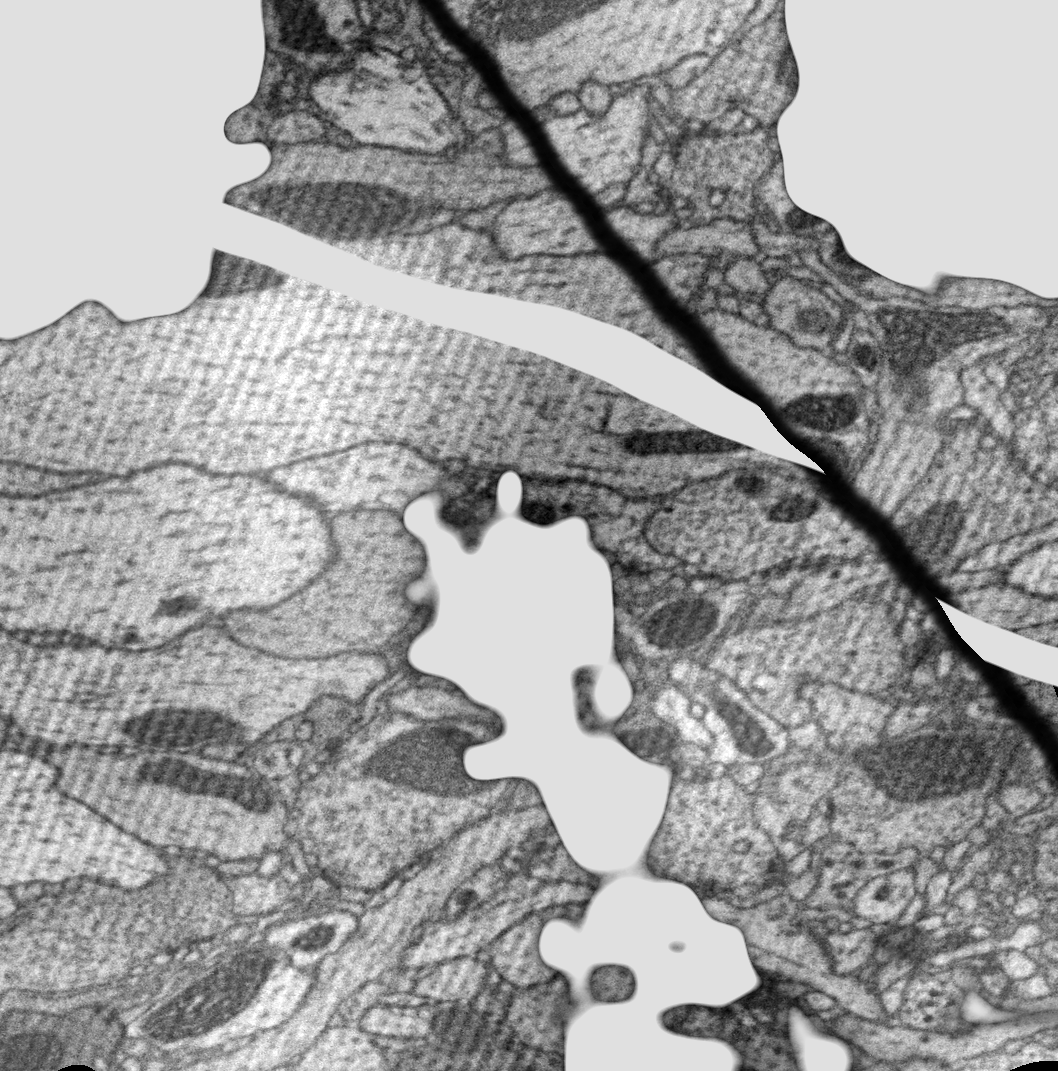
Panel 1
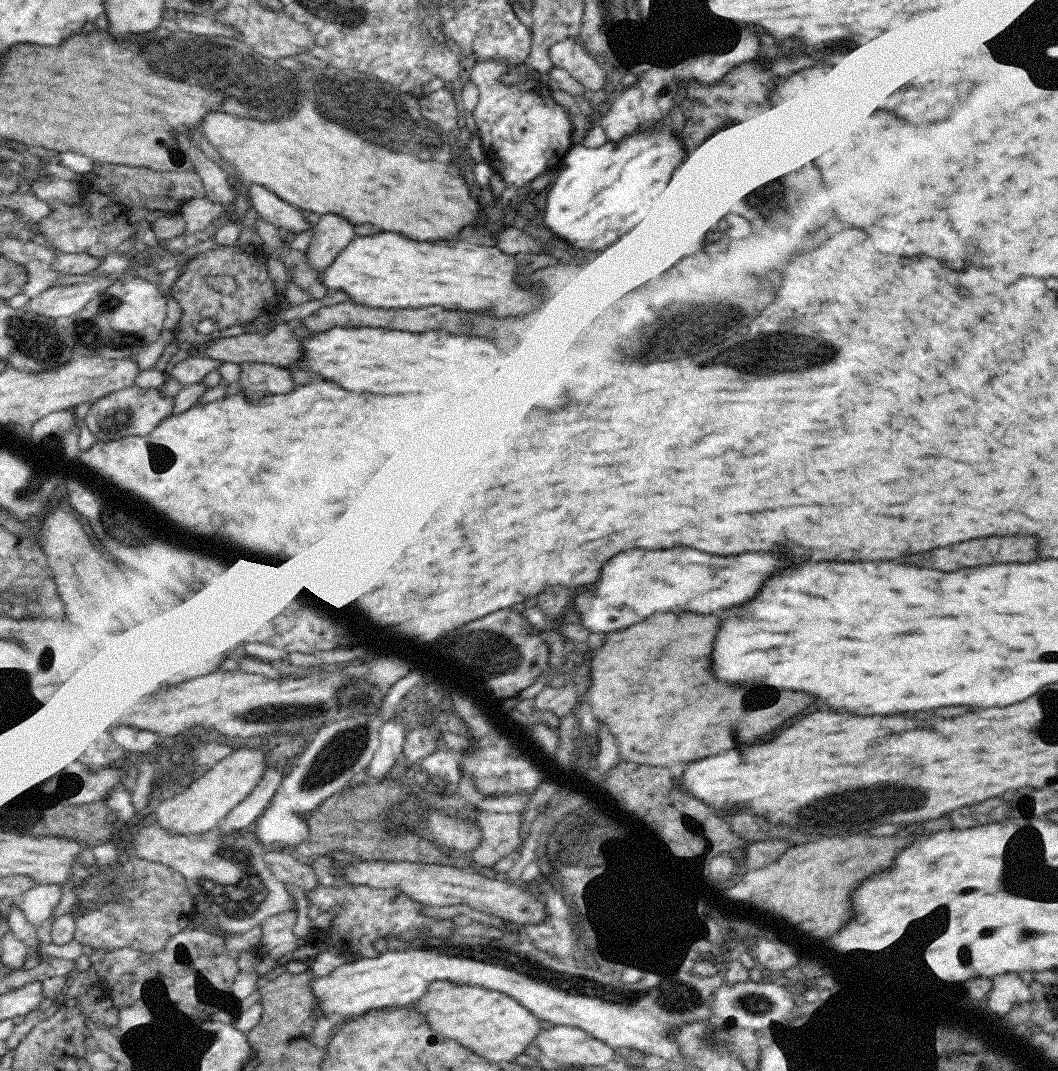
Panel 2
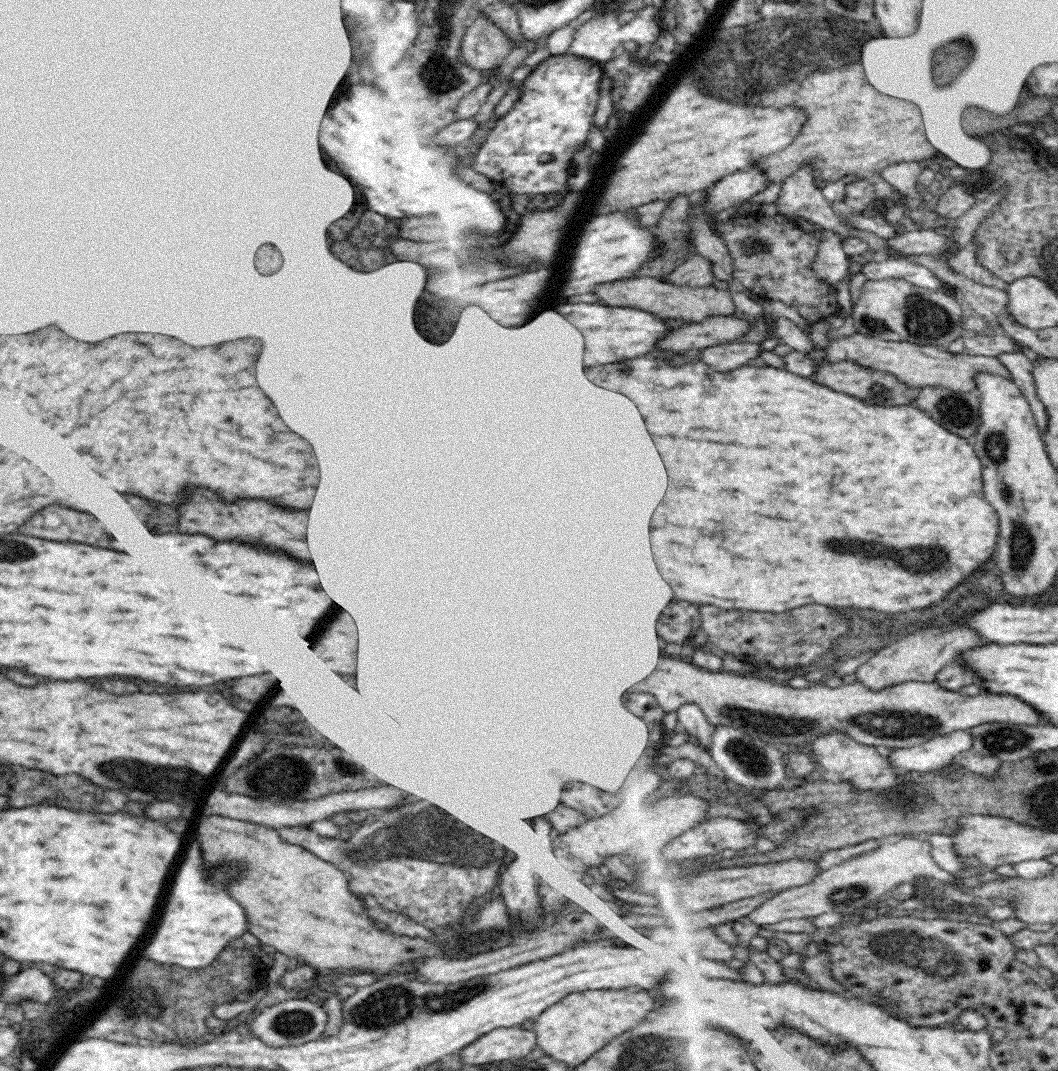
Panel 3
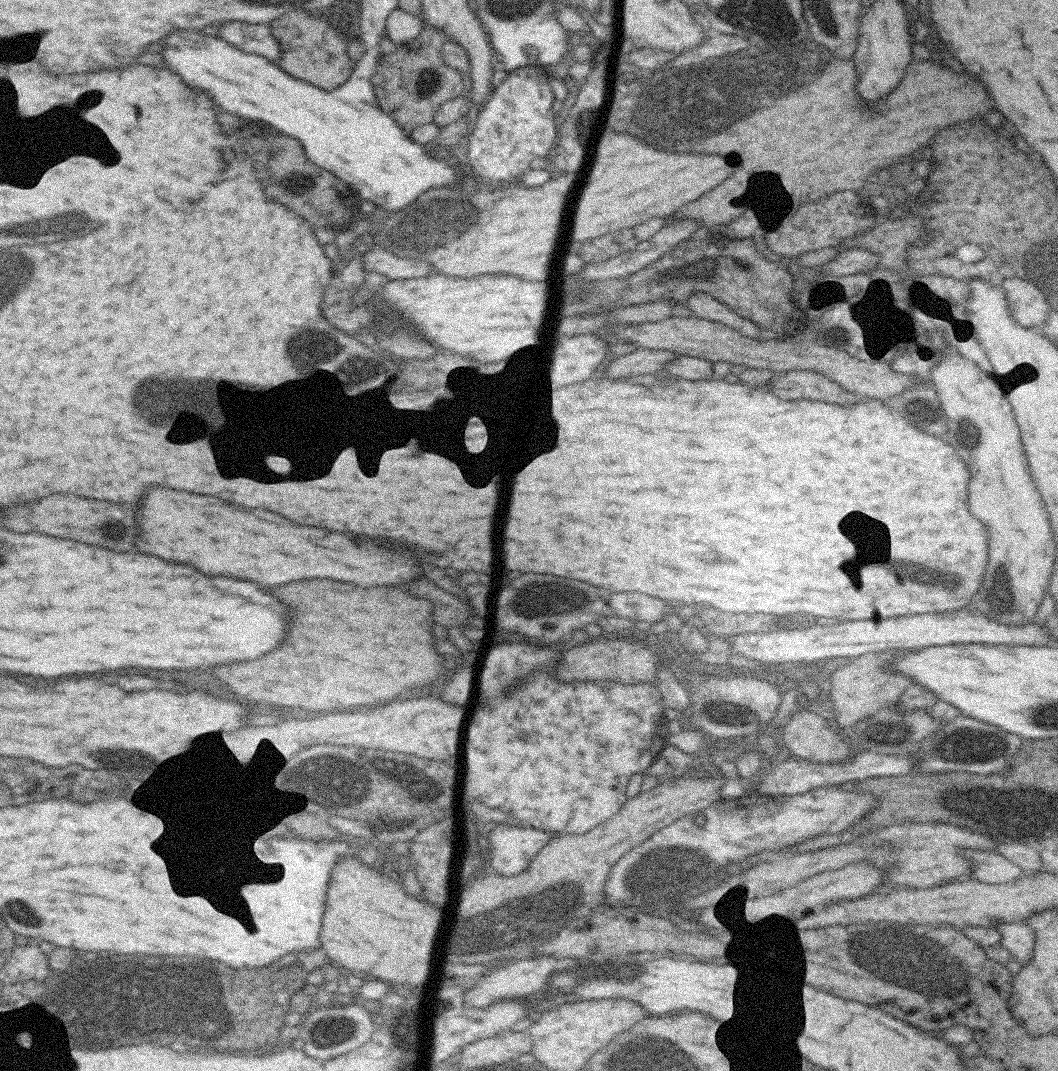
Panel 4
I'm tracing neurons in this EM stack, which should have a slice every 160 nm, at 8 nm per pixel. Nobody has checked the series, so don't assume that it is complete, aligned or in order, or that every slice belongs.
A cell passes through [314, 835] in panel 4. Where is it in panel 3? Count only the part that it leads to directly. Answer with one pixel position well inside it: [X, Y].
[428, 859]

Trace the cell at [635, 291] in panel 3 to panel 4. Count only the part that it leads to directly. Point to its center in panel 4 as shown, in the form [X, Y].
[698, 338]

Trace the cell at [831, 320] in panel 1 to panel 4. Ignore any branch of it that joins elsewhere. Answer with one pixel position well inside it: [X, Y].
[809, 384]

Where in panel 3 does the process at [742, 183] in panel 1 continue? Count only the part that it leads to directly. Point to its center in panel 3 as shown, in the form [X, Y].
[772, 258]

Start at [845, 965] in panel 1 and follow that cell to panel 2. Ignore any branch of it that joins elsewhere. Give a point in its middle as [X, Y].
[218, 1051]

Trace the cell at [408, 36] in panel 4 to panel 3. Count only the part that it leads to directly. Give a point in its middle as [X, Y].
[401, 30]

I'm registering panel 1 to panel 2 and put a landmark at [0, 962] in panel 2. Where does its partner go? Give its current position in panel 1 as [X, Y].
[1034, 838]

